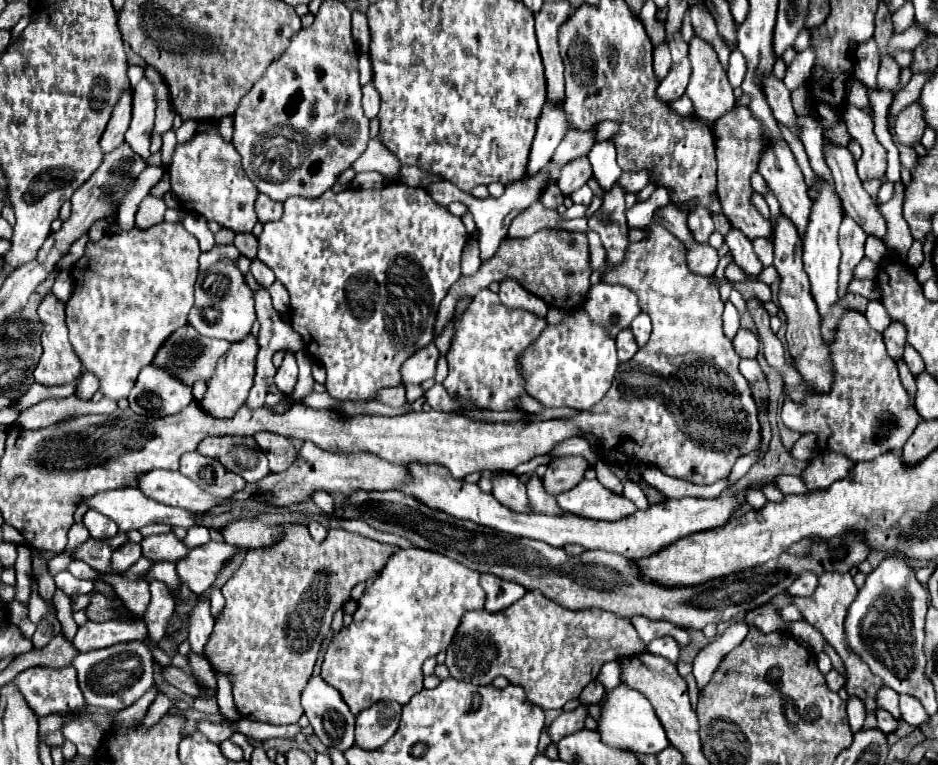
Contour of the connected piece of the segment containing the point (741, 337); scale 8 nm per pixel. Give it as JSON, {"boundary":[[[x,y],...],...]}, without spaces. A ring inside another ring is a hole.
{"boundary":[[[739,330],[737,336],[733,338],[733,346],[735,346],[735,352],[741,356],[741,358],[755,358],[759,354],[759,348],[761,348],[761,342],[759,338],[749,332],[749,330]]]}

